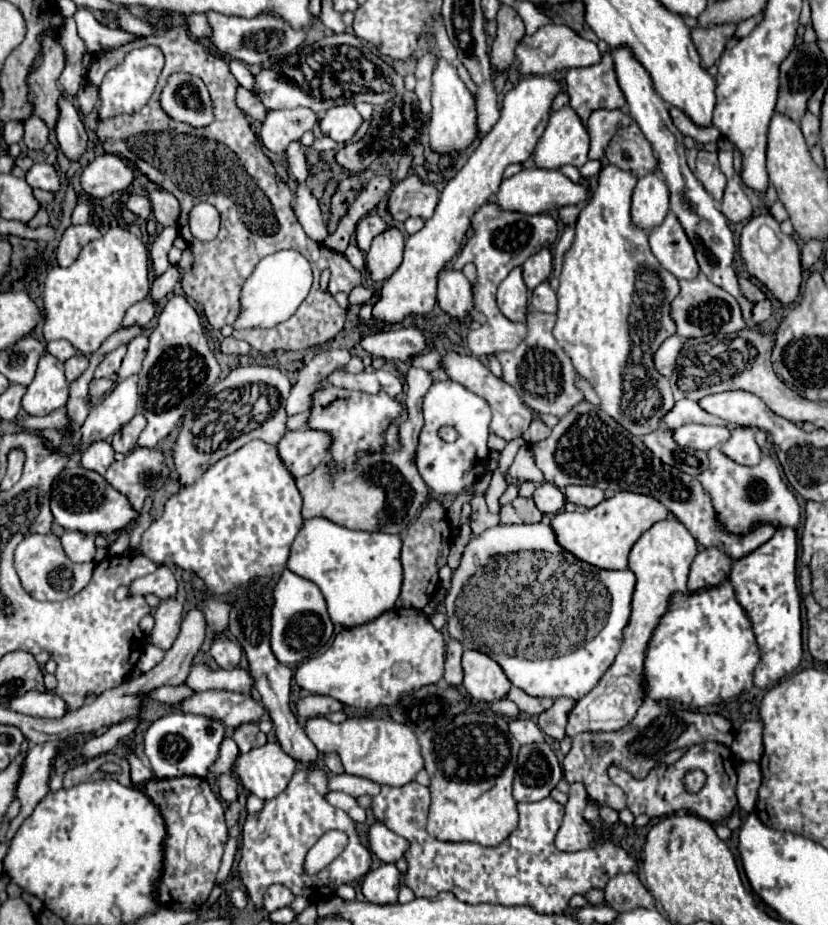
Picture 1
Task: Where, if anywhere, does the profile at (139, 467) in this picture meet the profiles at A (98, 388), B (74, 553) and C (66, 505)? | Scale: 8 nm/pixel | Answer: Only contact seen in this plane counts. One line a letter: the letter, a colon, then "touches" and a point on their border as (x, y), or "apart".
A: apart
B: apart
C: touches (120, 494)

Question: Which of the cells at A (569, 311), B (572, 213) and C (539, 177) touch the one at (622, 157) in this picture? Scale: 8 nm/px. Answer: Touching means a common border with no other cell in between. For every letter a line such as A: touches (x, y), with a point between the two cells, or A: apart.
A: touches (625, 169)
B: apart
C: apart

